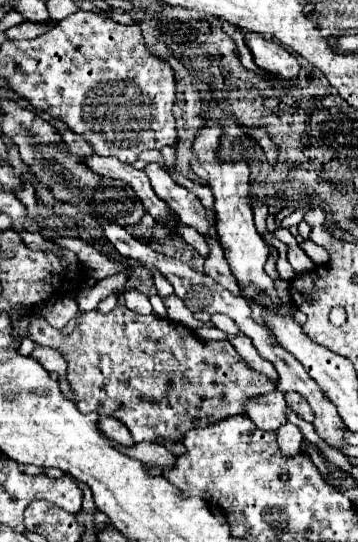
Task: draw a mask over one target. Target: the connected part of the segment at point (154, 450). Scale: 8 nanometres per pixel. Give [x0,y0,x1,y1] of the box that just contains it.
[113,441,175,469]

